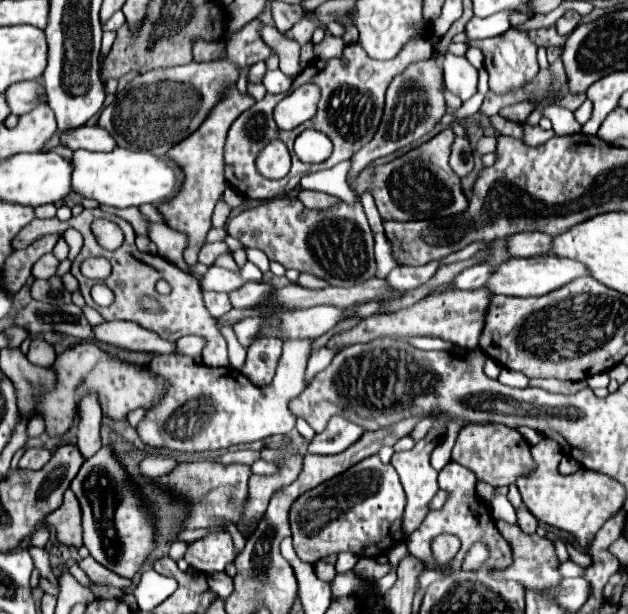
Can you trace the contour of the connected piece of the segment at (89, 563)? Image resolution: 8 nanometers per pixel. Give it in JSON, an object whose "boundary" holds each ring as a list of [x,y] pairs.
{"boundary":[[[87,556],[87,558],[83,558],[83,560],[77,560],[77,564],[79,564],[79,568],[81,568],[93,582],[97,582],[97,584],[111,584],[111,586],[121,588],[123,592],[133,590],[133,586],[135,586],[135,582],[133,582],[131,578],[117,576],[115,572],[111,572],[111,570],[107,570],[105,566],[101,566],[99,562],[95,562],[91,556]]]}

